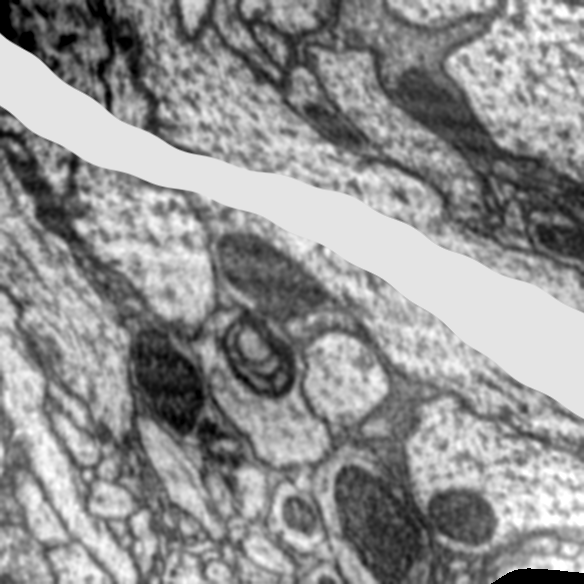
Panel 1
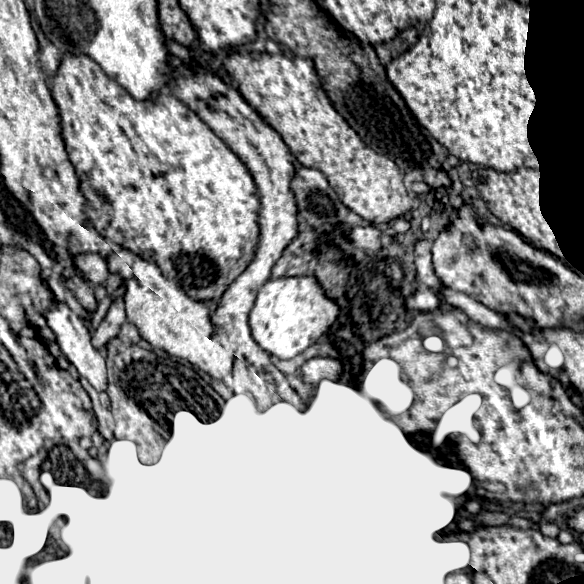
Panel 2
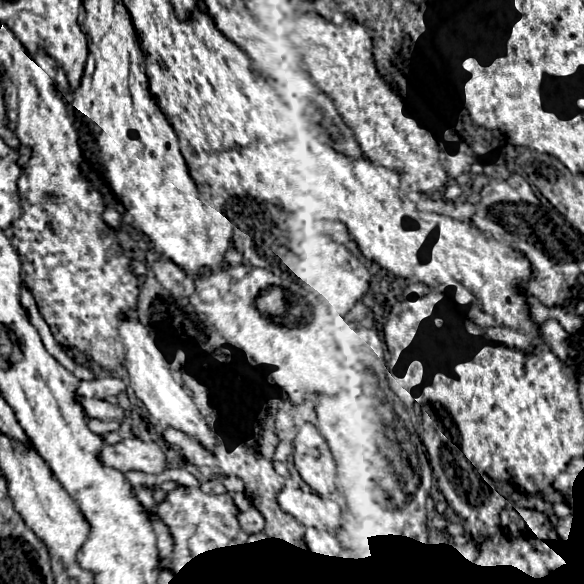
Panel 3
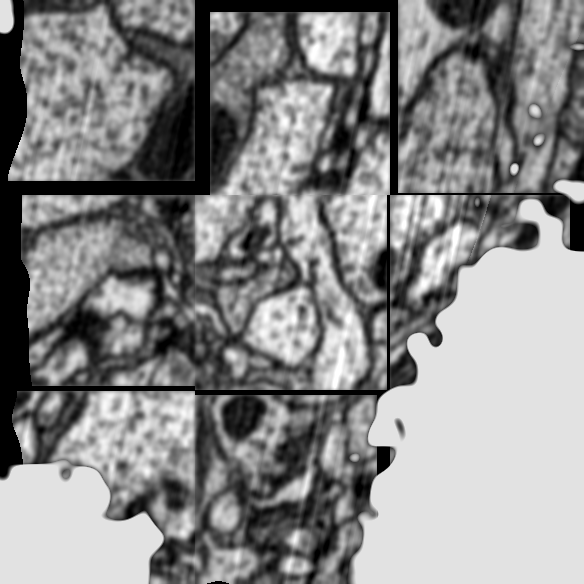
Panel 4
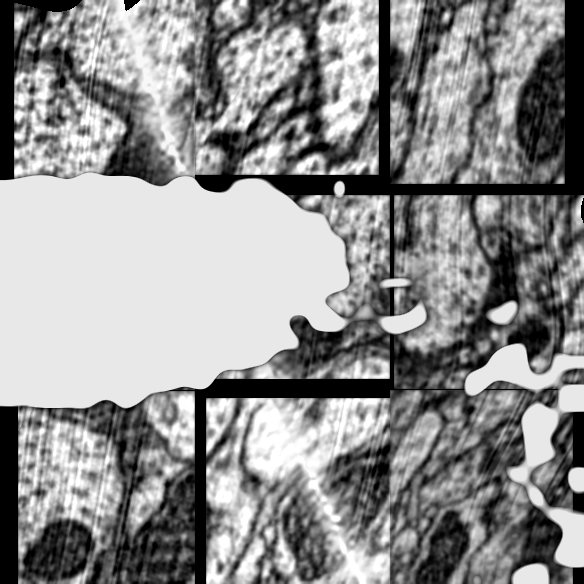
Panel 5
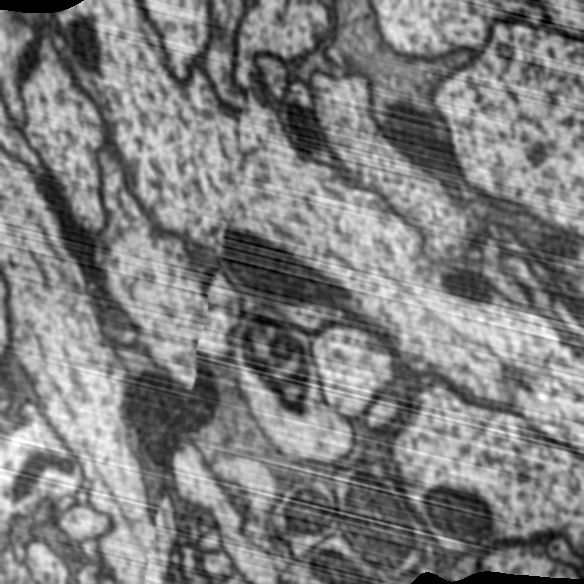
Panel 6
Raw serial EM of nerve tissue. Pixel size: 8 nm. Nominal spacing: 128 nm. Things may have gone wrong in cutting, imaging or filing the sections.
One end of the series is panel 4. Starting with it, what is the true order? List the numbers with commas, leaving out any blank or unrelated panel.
4, 2, 5, 3, 1, 6

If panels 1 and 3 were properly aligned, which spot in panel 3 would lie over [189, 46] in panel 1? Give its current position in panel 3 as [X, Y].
[175, 7]

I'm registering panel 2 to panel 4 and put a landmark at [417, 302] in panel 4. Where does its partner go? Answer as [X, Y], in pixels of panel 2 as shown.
[173, 332]

